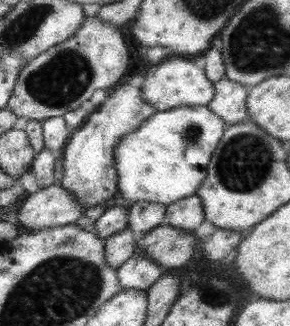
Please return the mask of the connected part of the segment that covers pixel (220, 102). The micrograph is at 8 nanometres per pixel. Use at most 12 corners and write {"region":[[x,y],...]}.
{"region":[[225,77],[206,105],[226,125],[249,120],[249,87]]}

